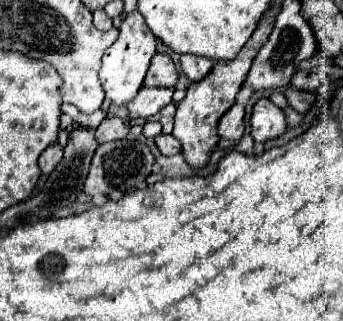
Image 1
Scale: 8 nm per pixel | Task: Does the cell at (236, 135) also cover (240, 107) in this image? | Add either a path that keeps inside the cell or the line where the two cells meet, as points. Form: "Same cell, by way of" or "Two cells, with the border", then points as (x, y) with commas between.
Same cell, by way of (233, 132)

